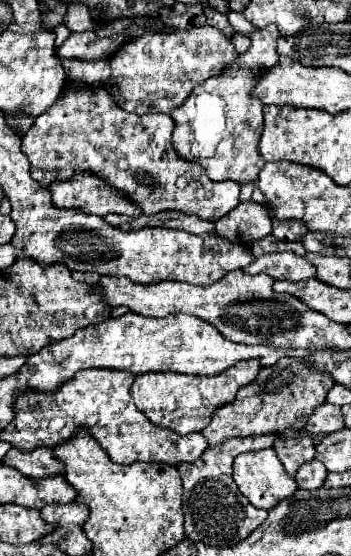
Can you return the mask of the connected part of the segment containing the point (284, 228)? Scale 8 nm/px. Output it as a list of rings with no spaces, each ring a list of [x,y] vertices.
[[[273,217],[273,235],[279,241],[303,241],[307,233],[307,227],[297,221],[281,221]]]

